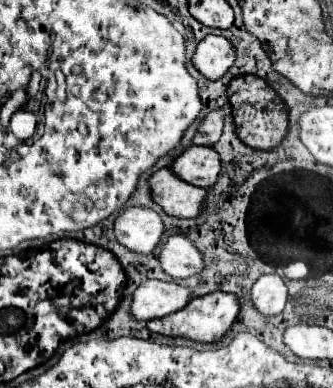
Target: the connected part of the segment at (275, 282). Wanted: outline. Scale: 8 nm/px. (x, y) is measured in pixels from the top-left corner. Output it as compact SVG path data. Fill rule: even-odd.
M263 274L257 278L251 290L255 308L265 316L275 316L283 312L287 304L287 286L279 274Z

